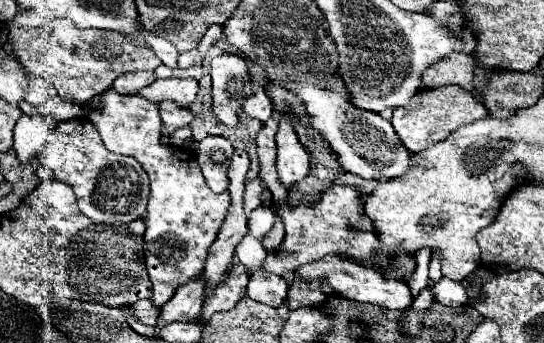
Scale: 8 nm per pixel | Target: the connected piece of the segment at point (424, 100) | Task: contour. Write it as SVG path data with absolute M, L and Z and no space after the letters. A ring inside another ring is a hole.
M444 85L438 89L420 89L406 107L394 109L392 125L406 149L418 153L422 149L428 149L430 145L436 145L436 141L446 139L450 133L454 133L454 129L484 119L488 115L488 109L482 103L476 103L466 89L458 85Z

